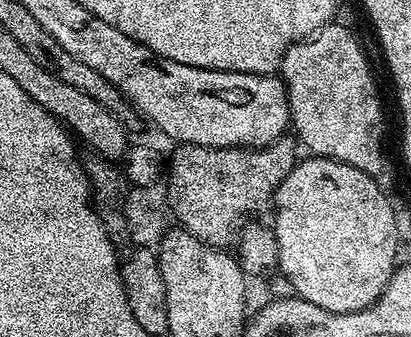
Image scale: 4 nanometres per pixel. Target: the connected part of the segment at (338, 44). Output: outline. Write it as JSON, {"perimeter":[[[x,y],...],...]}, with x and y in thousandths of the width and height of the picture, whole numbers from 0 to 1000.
{"perimeter":[[[800,65],[786,83],[776,83],[771,95],[757,107],[720,122],[696,148],[696,160],[681,175],[679,223],[691,243],[691,261],[701,270],[701,294],[706,300],[706,356],[715,371],[715,392],[730,401],[727,424],[752,439],[759,463],[791,463],[796,475],[820,475],[842,493],[861,493],[871,504],[881,504],[900,525],[922,525],[922,510],[934,499],[934,320],[925,312],[925,273],[915,264],[915,237],[905,228],[905,202],[895,193],[895,166],[876,145],[876,131],[866,122],[866,107],[847,83],[835,83],[820,65]]]}

